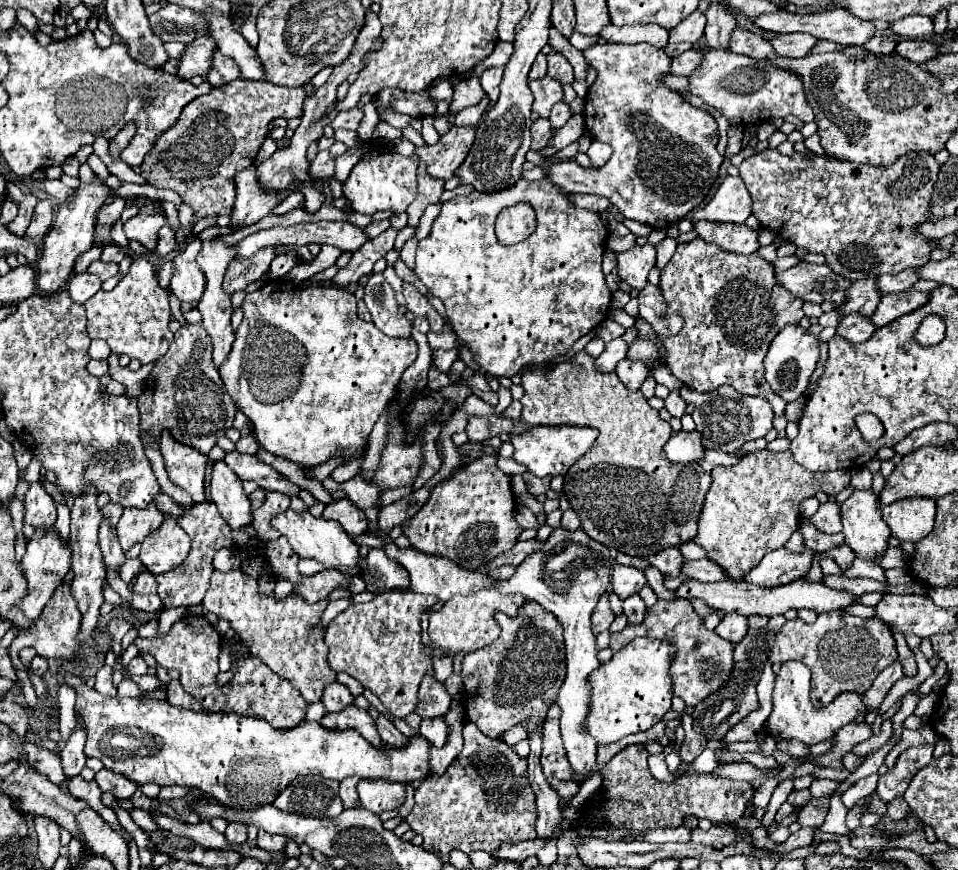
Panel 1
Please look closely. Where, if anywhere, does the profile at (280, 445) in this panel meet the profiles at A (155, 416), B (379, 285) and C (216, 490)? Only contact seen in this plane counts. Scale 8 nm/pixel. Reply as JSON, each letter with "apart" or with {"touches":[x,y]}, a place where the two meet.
{"A":{"touches":[226,388]},"B":{"touches":[387,334]},"C":"apart"}

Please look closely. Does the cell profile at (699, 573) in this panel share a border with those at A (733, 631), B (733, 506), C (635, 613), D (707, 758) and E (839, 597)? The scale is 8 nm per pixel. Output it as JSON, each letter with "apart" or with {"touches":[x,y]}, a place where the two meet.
{"A":"apart","B":{"touches":[719,565]},"C":"apart","D":"apart","E":{"touches":[706,581]}}

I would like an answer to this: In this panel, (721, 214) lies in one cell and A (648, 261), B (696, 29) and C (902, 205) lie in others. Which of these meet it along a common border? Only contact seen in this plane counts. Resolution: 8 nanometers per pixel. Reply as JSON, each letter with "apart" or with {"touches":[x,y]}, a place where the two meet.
{"A":"apart","B":"apart","C":{"touches":[749,193]}}

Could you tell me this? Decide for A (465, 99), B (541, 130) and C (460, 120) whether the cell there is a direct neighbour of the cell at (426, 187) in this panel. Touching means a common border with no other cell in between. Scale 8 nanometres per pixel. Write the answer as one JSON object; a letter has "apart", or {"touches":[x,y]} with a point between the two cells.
{"A":"apart","B":"apart","C":"apart"}

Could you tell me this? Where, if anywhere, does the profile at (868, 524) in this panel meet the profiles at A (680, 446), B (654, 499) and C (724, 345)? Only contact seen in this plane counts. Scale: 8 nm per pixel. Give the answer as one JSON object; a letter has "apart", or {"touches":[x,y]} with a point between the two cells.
{"A":"apart","B":"apart","C":"apart"}

